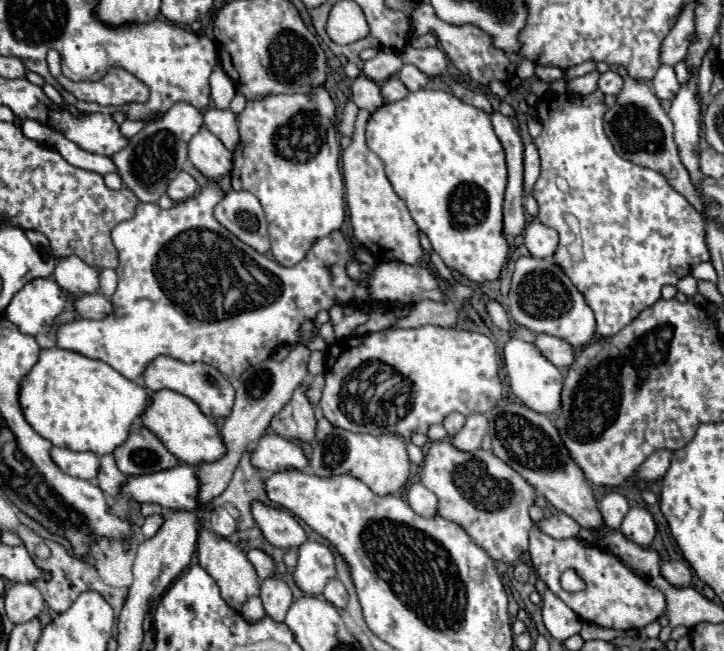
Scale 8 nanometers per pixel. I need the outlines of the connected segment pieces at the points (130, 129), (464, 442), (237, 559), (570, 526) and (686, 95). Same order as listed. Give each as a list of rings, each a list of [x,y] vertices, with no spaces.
[[[124,121],[122,125],[120,125],[120,133],[126,137],[126,139],[130,139],[130,137],[134,137],[142,127],[144,127],[146,123],[142,123],[142,121]]]
[[[470,415],[466,419],[466,425],[452,437],[452,445],[460,451],[476,451],[480,449],[486,429],[488,429],[488,421],[484,415]]]
[[[200,529],[198,533],[198,561],[208,571],[208,575],[218,583],[222,599],[234,609],[240,611],[240,607],[254,595],[260,593],[260,579],[252,567],[252,563],[246,559],[246,555],[232,545],[228,539],[216,535],[210,529]]]
[[[552,513],[550,517],[544,517],[542,521],[538,521],[536,527],[540,527],[540,531],[544,531],[554,539],[576,537],[580,531],[580,525],[574,519],[570,519],[566,513]]]
[[[694,73],[694,79],[678,91],[668,111],[674,123],[674,139],[680,151],[680,159],[694,183],[698,183],[702,177],[698,169],[698,151],[696,151],[698,131],[700,131],[700,109],[702,105],[698,103],[696,95],[696,73]]]

